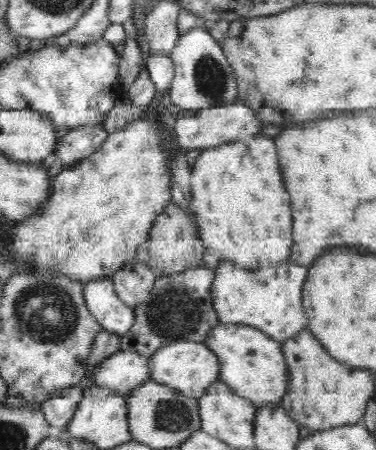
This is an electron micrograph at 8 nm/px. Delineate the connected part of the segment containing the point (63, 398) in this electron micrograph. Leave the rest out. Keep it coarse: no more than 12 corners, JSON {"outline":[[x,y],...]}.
{"outline":[[76,385],[40,404],[58,434],[68,426],[82,397]]}

